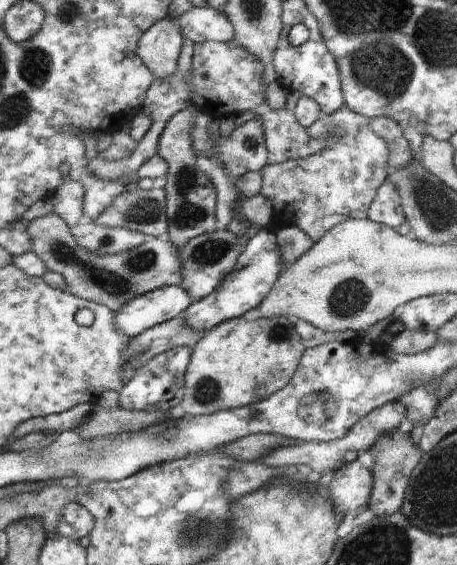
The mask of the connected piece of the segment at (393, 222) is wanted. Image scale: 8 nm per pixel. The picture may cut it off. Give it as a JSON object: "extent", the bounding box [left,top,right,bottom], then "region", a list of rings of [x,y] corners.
{"extent":[367,182,406,230],"region":[[[385,182],[375,194],[367,210],[367,219],[397,230],[406,222],[401,209],[401,200],[397,188],[391,182]]]}

